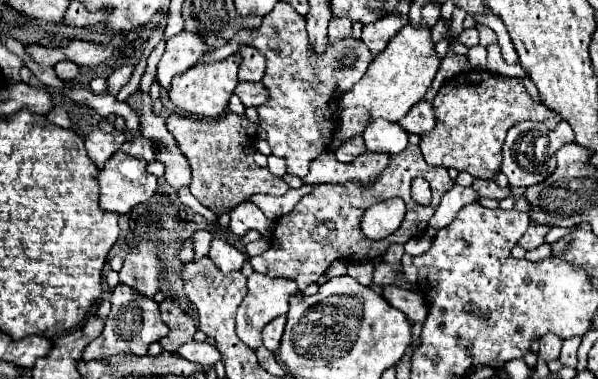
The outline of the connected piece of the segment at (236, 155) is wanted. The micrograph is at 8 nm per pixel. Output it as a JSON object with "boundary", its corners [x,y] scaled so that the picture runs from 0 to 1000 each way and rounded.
{"boundary":[[[380,293],[376,309],[349,319],[313,303],[286,303],[279,309],[279,340],[296,367],[303,404],[313,414],[323,446],[323,478],[316,488],[319,509],[336,530],[336,541],[353,551],[360,567],[386,562],[393,541],[430,509],[446,515],[480,509],[483,493],[470,467],[453,462],[446,441],[433,441],[423,425],[430,335],[410,303],[393,303]]]}

